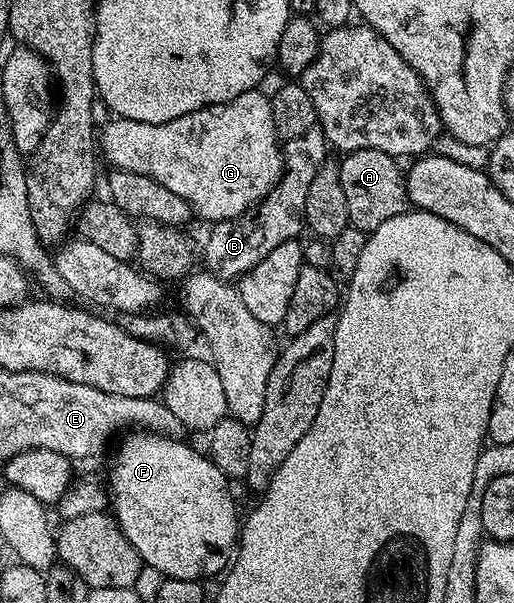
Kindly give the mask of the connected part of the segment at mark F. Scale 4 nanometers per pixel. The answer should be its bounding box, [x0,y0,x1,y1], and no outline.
[109,432,239,580]

